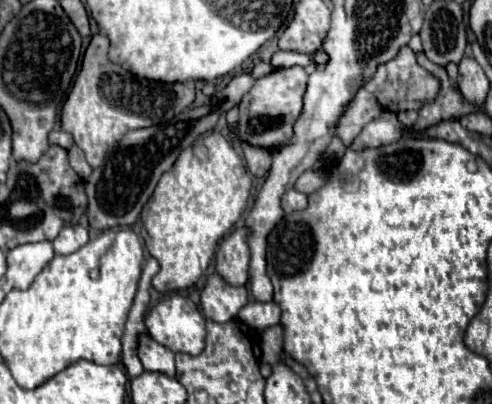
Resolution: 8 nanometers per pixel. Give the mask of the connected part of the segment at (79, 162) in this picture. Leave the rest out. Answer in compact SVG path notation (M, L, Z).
M72 145L72 147L68 149L68 155L70 155L70 165L72 165L72 169L74 169L82 179L86 179L86 177L92 173L92 167L86 163L82 149L76 147L76 145Z

